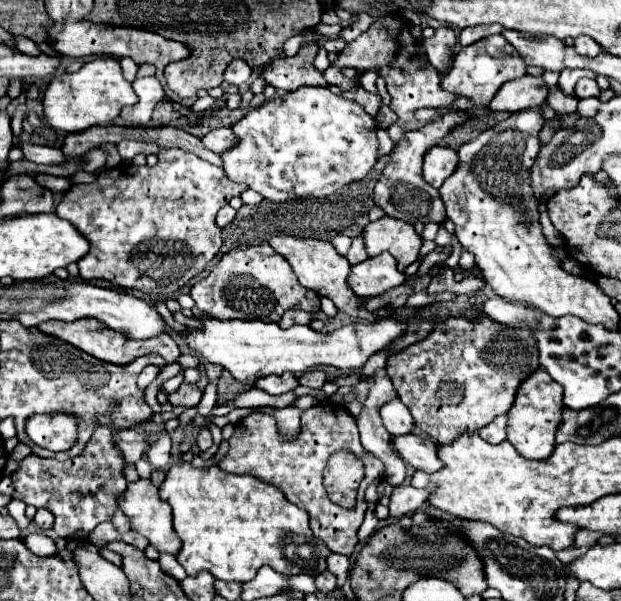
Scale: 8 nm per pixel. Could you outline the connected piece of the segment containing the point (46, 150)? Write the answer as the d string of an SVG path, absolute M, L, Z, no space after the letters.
M25 143L23 145L23 155L33 161L33 163L41 163L41 165L61 165L65 163L65 155L61 153L61 149L57 147L49 147L49 145L31 145L31 143Z

